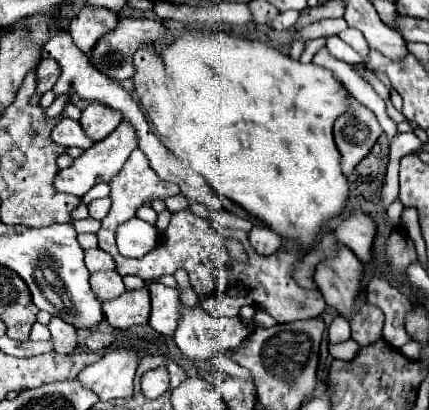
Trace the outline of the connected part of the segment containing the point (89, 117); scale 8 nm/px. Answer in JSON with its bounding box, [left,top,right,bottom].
[80,102,122,142]

